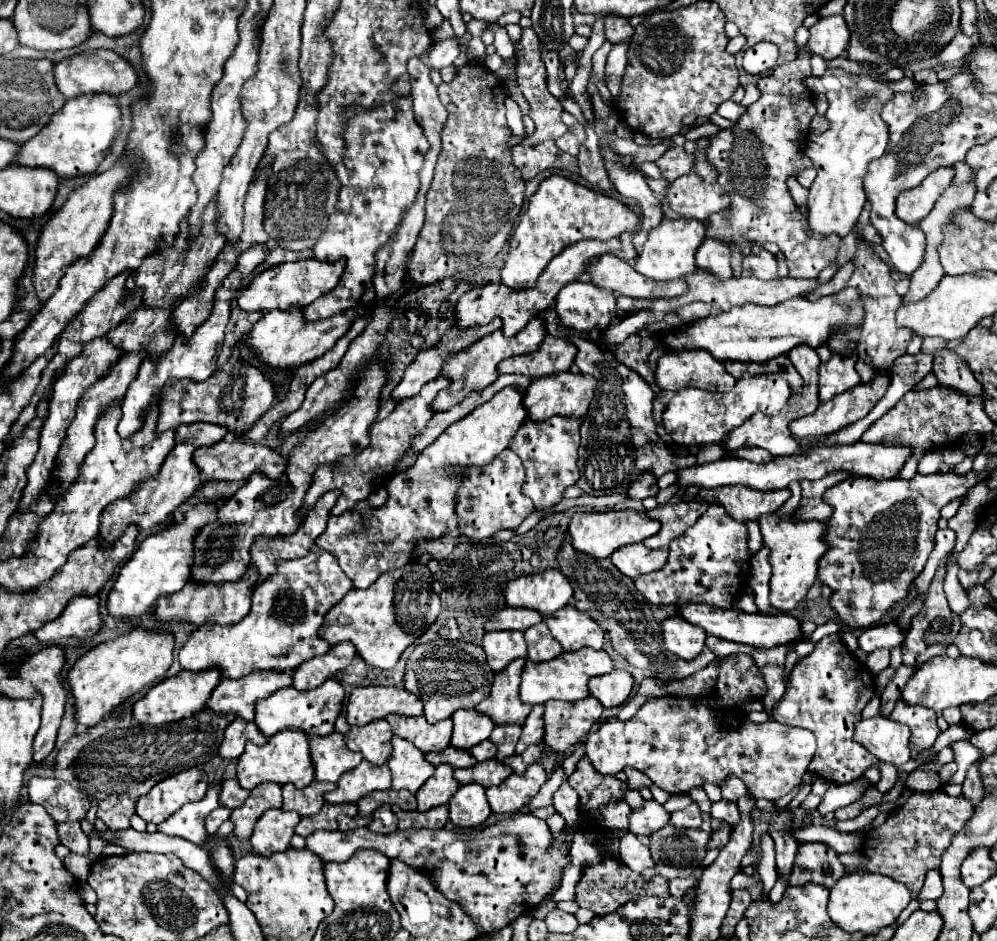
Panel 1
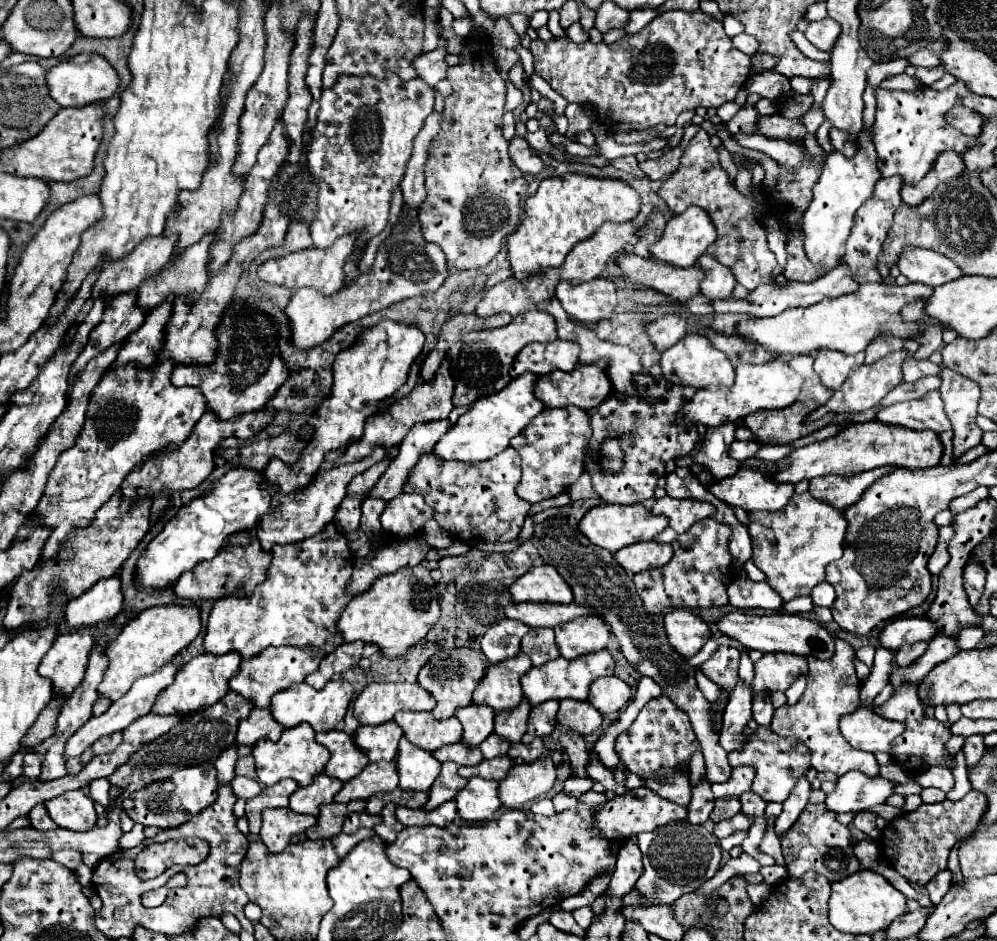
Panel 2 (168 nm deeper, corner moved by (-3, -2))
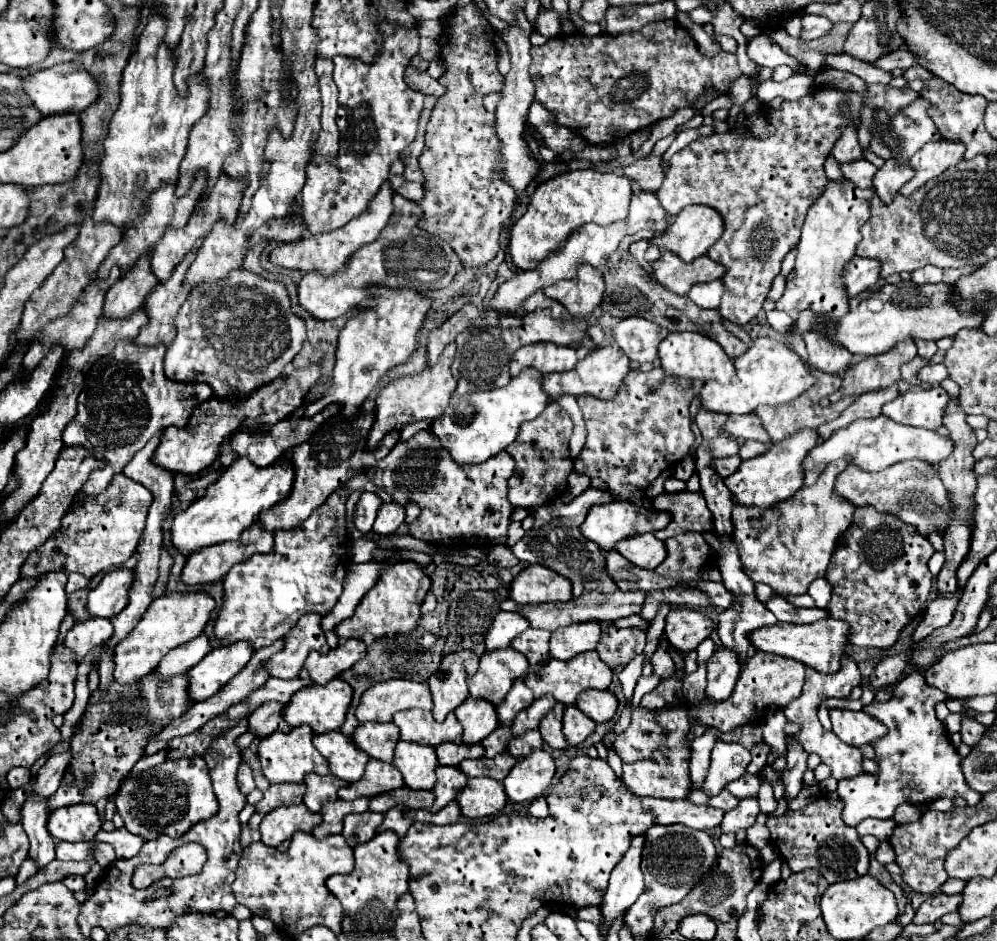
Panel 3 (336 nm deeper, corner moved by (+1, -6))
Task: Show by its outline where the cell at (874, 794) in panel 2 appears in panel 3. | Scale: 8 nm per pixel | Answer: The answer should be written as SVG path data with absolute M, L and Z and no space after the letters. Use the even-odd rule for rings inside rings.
M911 672L893 684L893 696L887 702L871 702L863 712L871 714L889 728L885 738L879 738L871 746L877 752L879 774L859 774L853 778L839 780L837 794L843 800L843 822L857 826L865 818L891 818L895 808L903 802L909 804L931 804L937 798L963 796L969 806L981 800L981 794L965 786L961 772L961 758L951 746L947 728L935 716L935 704L945 702L947 696L941 690L929 686L923 674Z

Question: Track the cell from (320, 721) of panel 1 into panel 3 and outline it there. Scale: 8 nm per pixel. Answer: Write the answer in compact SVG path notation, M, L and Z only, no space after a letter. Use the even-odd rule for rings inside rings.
M333 678L325 686L313 686L311 684L307 688L301 688L299 692L295 692L291 696L291 700L283 706L283 720L291 728L307 724L307 726L311 726L313 734L325 734L325 732L331 732L331 730L339 730L343 720L345 720L347 708L351 704L351 696L353 696L353 688L339 678Z

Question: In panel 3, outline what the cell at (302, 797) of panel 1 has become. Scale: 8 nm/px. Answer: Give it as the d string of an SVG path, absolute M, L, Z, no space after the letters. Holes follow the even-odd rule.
M307 774L307 778L305 778L307 792L305 792L303 804L305 804L311 812L319 812L325 802L337 800L337 790L339 790L341 786L345 786L345 784L347 784L347 782L341 782L339 778L333 778L331 774L327 774L327 776Z

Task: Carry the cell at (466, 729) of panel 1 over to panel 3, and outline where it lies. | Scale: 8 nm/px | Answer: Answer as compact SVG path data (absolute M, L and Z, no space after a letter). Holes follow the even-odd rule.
M467 698L455 710L457 720L463 726L463 742L465 744L479 744L483 738L497 728L497 714L495 706L489 706L485 700Z

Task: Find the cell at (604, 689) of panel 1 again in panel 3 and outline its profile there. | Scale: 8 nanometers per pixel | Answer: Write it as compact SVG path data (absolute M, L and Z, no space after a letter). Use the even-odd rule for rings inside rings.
M585 690L575 704L595 722L609 722L619 706L617 696L611 690Z

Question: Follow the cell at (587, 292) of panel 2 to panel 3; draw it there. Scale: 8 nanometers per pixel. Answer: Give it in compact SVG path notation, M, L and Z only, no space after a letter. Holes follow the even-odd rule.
M581 266L577 278L557 282L543 292L563 304L573 318L583 318L593 314L595 308L601 306L601 300L605 296L603 272L593 270L591 266Z

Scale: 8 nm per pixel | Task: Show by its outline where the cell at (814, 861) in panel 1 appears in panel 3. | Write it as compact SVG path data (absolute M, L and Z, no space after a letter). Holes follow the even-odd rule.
M836 791L820 793L815 802L801 810L787 810L779 818L767 820L771 832L771 844L779 848L779 856L791 868L791 872L801 872L807 868L817 870L829 884L841 880L853 880L869 870L869 852L861 844L855 828L842 820L843 802Z

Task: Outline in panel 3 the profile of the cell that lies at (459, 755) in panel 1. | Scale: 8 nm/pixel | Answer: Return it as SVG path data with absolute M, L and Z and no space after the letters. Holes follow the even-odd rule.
M441 744L435 748L439 764L443 766L459 766L463 760L469 758L481 758L485 754L485 748L481 744Z

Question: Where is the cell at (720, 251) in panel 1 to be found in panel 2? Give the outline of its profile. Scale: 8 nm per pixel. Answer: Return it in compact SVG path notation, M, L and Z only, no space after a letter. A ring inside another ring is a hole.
M709 254L699 258L699 266L705 268L705 278L701 282L701 294L707 296L707 300L713 302L713 298L729 298L735 288L735 276L733 272L719 264Z

